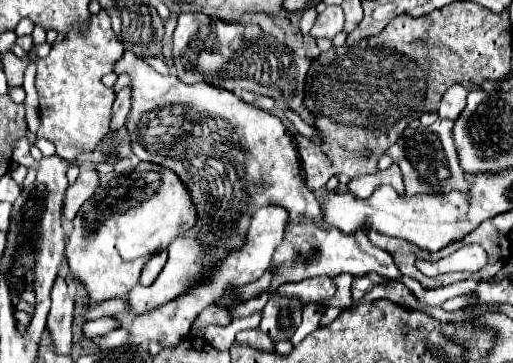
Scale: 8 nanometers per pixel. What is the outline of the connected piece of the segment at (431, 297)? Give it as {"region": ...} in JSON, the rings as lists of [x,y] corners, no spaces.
{"region":[[[405,275],[397,277],[397,281],[403,283],[417,297],[417,301],[427,305],[427,307],[441,307],[447,299],[463,295],[467,291],[473,291],[475,285],[479,285],[479,281],[463,281],[463,283],[457,283],[457,285],[449,285],[449,287],[441,287],[441,289],[429,291],[429,289],[423,289],[417,281],[413,281],[411,277],[405,277]]]}

